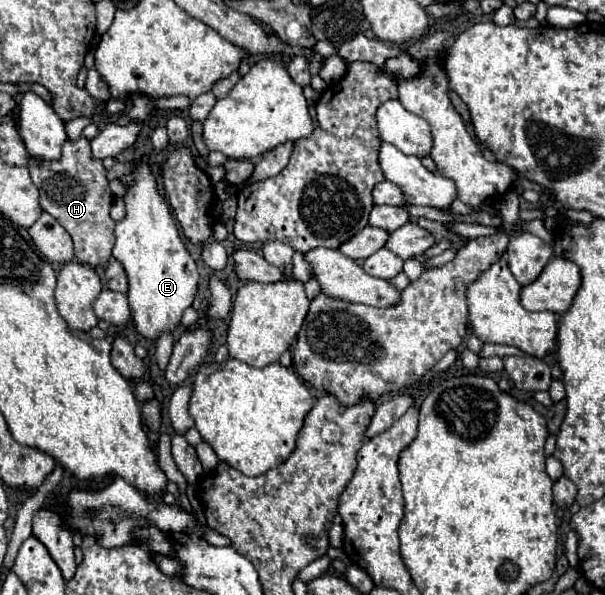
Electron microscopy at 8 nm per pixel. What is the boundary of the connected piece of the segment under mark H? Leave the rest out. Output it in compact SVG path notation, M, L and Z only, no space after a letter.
M79 138L77 142L65 142L61 160L57 162L29 162L33 184L41 192L41 208L49 212L73 238L75 258L81 264L91 268L105 266L111 258L111 250L115 244L115 222L109 216L109 208L113 202L105 168L101 160L91 158L91 148L87 138Z

